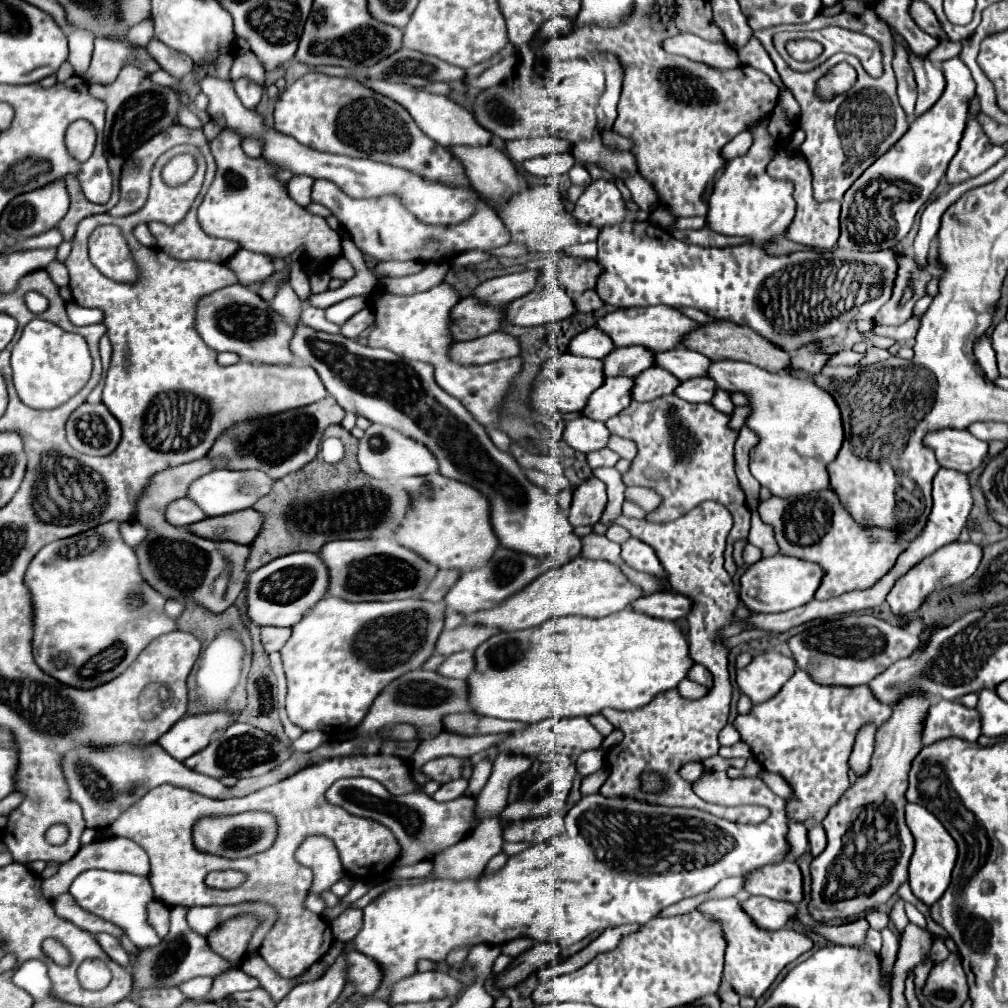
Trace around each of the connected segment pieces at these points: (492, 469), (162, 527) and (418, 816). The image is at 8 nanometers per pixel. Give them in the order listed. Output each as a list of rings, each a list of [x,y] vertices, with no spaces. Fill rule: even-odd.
[[[300,324],[296,328],[294,338],[290,342],[290,350],[298,360],[308,362],[318,372],[328,394],[334,396],[334,400],[346,412],[354,412],[356,416],[364,416],[374,424],[384,424],[384,426],[390,426],[390,428],[402,432],[404,436],[412,436],[412,440],[418,440],[436,456],[438,472],[442,476],[460,480],[460,482],[476,488],[484,496],[488,496],[492,528],[504,548],[528,552],[532,556],[548,556],[550,554],[556,558],[556,566],[560,566],[580,554],[580,548],[582,548],[580,538],[572,532],[572,526],[570,526],[566,514],[556,506],[554,496],[550,492],[546,492],[544,488],[534,486],[526,478],[526,474],[522,472],[522,468],[514,460],[514,456],[498,450],[494,446],[494,442],[490,440],[486,428],[480,422],[476,422],[476,418],[472,414],[468,414],[468,410],[456,398],[452,398],[450,394],[444,394],[444,390],[434,380],[434,368],[430,364],[416,362],[416,360],[400,360],[400,356],[396,356],[390,350],[370,348],[356,340],[344,338],[342,334],[316,332],[304,324]]]
[[[180,464],[174,468],[166,468],[150,478],[148,486],[138,498],[134,514],[134,520],[138,520],[148,530],[148,536],[134,550],[140,564],[140,574],[164,598],[192,598],[198,606],[206,608],[208,612],[222,614],[228,606],[234,604],[234,600],[244,588],[244,560],[248,556],[248,546],[234,542],[204,540],[188,532],[186,528],[176,528],[164,520],[164,506],[176,498],[186,496],[186,488],[190,484],[190,480],[186,478],[186,468],[188,472],[194,472],[194,464]]]
[[[342,778],[328,788],[326,798],[350,814],[372,818],[390,828],[402,846],[398,864],[416,864],[428,860],[436,852],[460,842],[476,826],[474,798],[460,796],[450,802],[436,802],[422,790],[422,786],[410,794],[392,796],[380,782],[372,778]]]

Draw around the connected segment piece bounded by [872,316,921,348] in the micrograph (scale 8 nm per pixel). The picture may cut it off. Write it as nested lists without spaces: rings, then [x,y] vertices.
[[[911,317],[904,324],[896,326],[876,326],[872,328],[874,334],[878,336],[888,336],[898,342],[900,342],[903,347],[912,348],[915,344],[915,337],[920,326],[921,317]]]

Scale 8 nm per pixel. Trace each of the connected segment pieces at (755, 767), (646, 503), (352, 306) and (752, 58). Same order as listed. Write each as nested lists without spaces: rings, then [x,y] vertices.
[[[748,758],[746,768],[744,770],[736,770],[736,768],[728,768],[728,776],[756,776],[760,772],[760,764],[754,758]]]
[[[640,486],[626,488],[624,498],[638,504],[644,512],[650,512],[652,508],[656,508],[660,504],[660,496],[656,496],[656,492],[650,492],[648,488],[640,488]]]
[[[366,296],[346,298],[346,300],[342,300],[342,302],[326,308],[326,320],[332,322],[332,324],[342,326],[348,318],[352,318],[356,312],[360,312],[366,306],[368,306],[368,298]]]
[[[750,38],[750,42],[738,50],[738,56],[740,56],[740,62],[744,66],[752,66],[752,68],[768,74],[770,80],[779,88],[779,94],[785,88],[776,68],[774,68],[774,64],[772,64],[772,60],[770,60],[770,56],[768,56],[768,52],[762,50],[762,44],[756,38]]]

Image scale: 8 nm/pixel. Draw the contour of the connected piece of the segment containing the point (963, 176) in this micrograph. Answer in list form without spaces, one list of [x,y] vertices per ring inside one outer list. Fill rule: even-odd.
[[[974,98],[970,104],[970,118],[968,126],[964,130],[964,138],[960,140],[960,150],[952,158],[948,172],[946,172],[946,184],[956,186],[968,178],[974,178],[982,172],[986,172],[990,166],[994,166],[1000,158],[1006,156],[1004,148],[994,146],[984,132],[980,132],[980,124],[976,124],[974,114],[980,112],[978,100]]]

